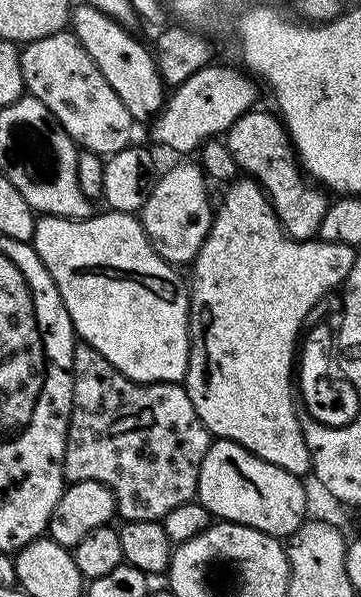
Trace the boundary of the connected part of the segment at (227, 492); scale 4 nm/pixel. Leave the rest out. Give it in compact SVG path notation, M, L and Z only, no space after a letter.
M215 439L212 440L209 451L205 451L205 459L201 463L197 500L210 511L212 518L219 521L232 521L238 525L253 527L270 537L286 539L302 527L308 516L307 489L302 485L303 483L289 471L253 455L245 447L232 441Z

